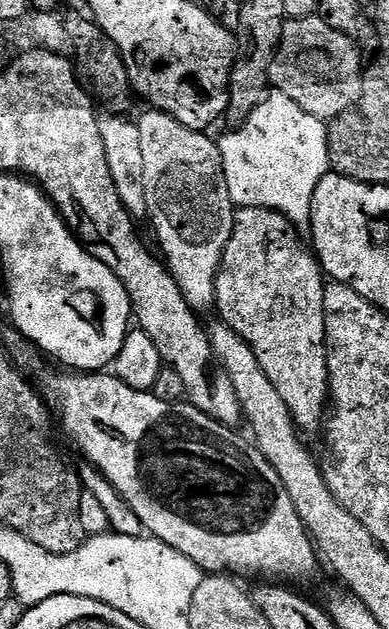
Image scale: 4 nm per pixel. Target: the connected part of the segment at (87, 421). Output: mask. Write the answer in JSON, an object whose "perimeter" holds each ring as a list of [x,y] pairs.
{"perimeter":[[[62,370],[59,371],[41,372],[39,383],[37,382],[38,390],[44,400],[57,412],[58,422],[61,427],[61,422],[63,422],[68,437],[83,450],[83,455],[87,458],[84,460],[102,473],[113,485],[113,489],[117,489],[117,493],[126,501],[129,509],[133,509],[133,513],[137,513],[137,517],[141,517],[141,525],[148,536],[159,539],[165,545],[177,549],[177,553],[189,557],[189,561],[193,561],[207,573],[240,571],[243,575],[253,575],[263,572],[269,574],[266,576],[275,579],[282,579],[281,577],[307,579],[314,573],[315,559],[317,563],[315,545],[311,542],[311,537],[308,535],[301,517],[297,517],[297,509],[293,509],[293,501],[289,501],[289,493],[285,493],[285,485],[281,485],[281,477],[277,477],[277,469],[273,469],[273,465],[269,465],[269,461],[265,461],[261,452],[246,438],[244,438],[245,440],[238,439],[225,424],[211,419],[191,403],[186,401],[177,403],[157,401],[157,397],[150,391],[134,391],[132,387],[115,378],[114,374],[64,373]]]}

